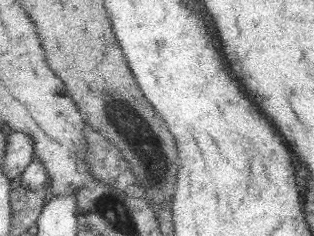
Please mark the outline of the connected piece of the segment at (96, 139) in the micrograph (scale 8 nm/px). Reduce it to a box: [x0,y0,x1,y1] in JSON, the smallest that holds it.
[85,126,145,197]

